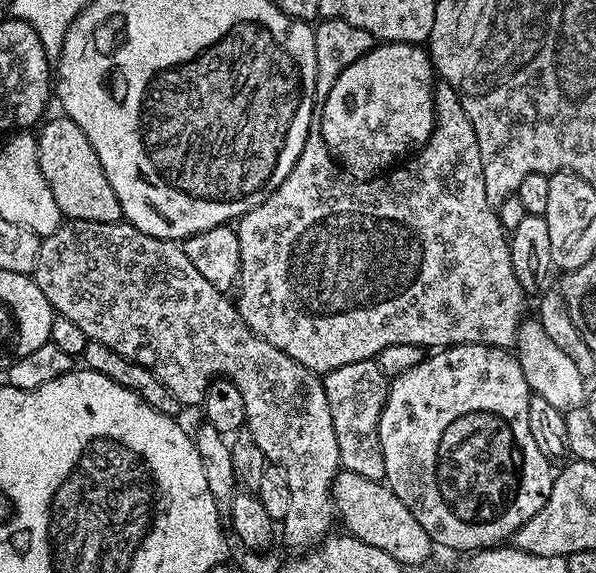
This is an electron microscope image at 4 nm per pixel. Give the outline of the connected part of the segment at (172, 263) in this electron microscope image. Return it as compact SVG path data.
M67 220L60 224L59 229L53 234L42 237L33 277L37 286L41 288L42 293L45 294L58 315L69 318L69 322L74 322L77 326L81 326L81 330L85 330L88 340L105 342L105 346L109 346L109 350L117 350L117 354L121 354L125 358L129 358L133 362L148 368L162 384L169 386L169 390L173 394L177 394L180 405L202 405L208 385L212 380L218 377L231 380L232 384L237 386L241 392L242 401L245 402L246 431L250 432L253 442L261 448L265 460L275 464L281 470L285 470L285 478L289 478L289 514L285 514L285 518L281 522L281 540L284 540L291 548L299 548L295 550L310 550L332 531L331 519L334 521L337 513L335 502L331 499L331 484L336 476L339 475L341 465L339 451L337 450L337 434L333 434L333 417L329 414L329 402L325 399L325 386L322 379L305 366L301 366L301 362L289 358L289 354L285 354L285 350L277 350L277 346L273 346L269 342L265 342L257 334L253 334L253 330L249 330L249 326L241 318L238 307L232 301L230 304L227 301L228 297L219 292L217 286L213 286L205 278L201 278L201 270L197 270L193 266L193 262L189 262L189 258L185 258L185 250L182 243L174 240L153 238L126 222Z

